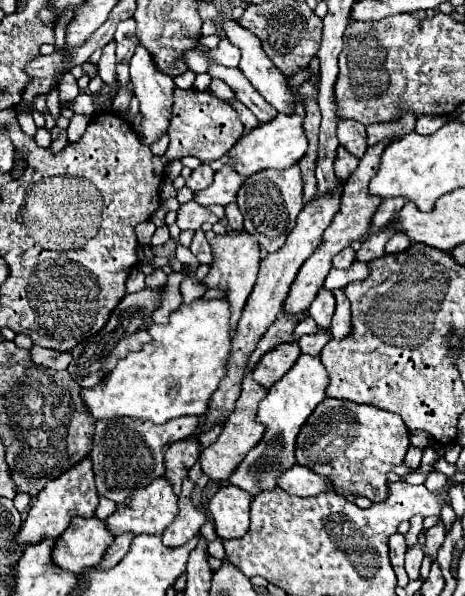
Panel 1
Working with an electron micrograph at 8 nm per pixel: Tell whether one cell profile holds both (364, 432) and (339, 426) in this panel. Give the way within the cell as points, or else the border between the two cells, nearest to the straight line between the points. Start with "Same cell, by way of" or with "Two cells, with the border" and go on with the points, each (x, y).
Same cell, by way of (351, 426)

